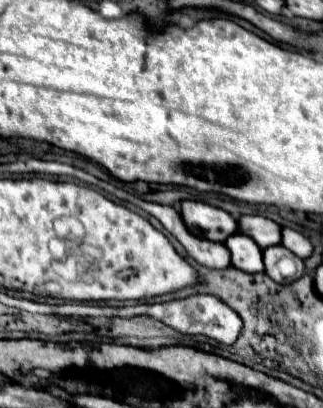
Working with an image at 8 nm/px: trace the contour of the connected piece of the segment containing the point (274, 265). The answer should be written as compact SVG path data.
M275 245L275 247L267 247L263 251L263 263L265 263L265 273L277 281L277 283L293 283L295 279L299 279L305 271L303 267L303 259L299 259L297 255L293 255L289 249Z

